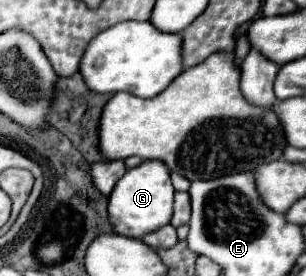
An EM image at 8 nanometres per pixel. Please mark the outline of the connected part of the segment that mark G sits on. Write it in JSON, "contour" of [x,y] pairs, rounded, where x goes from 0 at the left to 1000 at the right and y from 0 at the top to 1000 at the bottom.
{"contour":[[[467,583],[454,605],[422,612],[376,670],[356,707],[356,808],[382,851],[461,866],[480,844],[552,815],[565,779],[565,670],[552,649],[552,620],[539,591],[520,583]]]}

